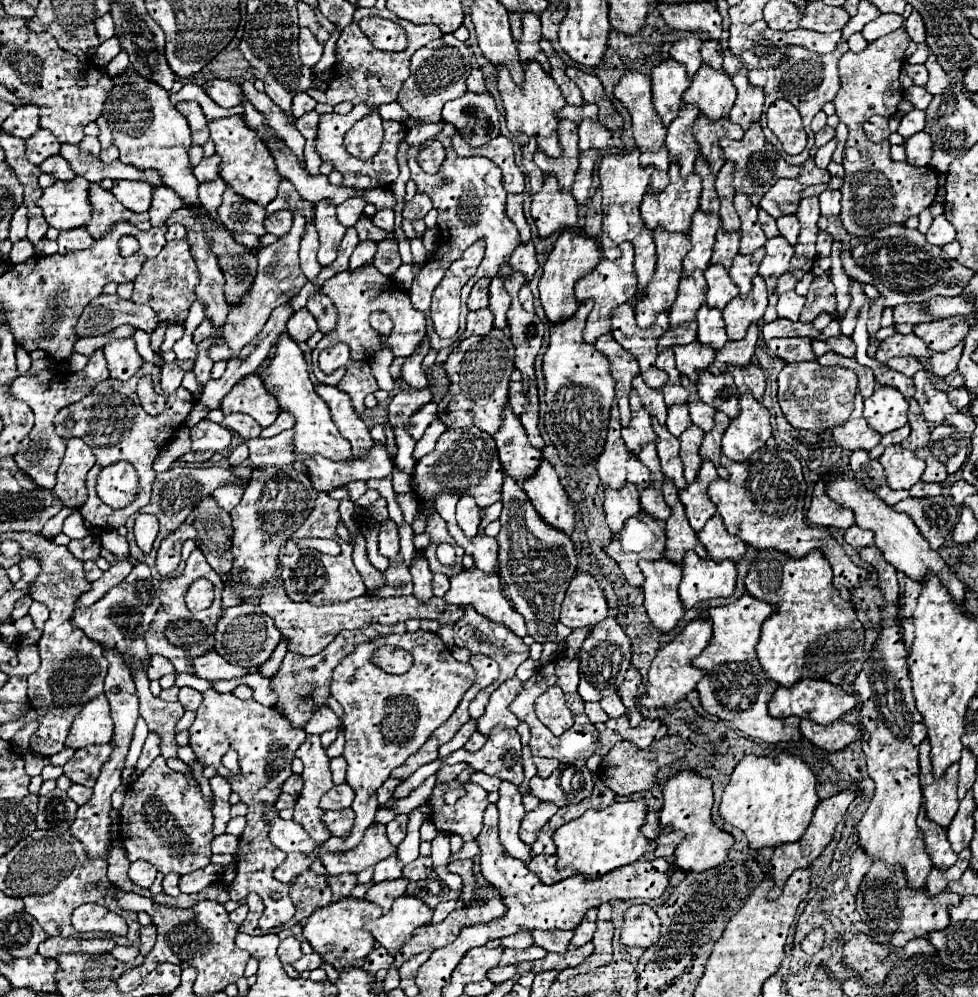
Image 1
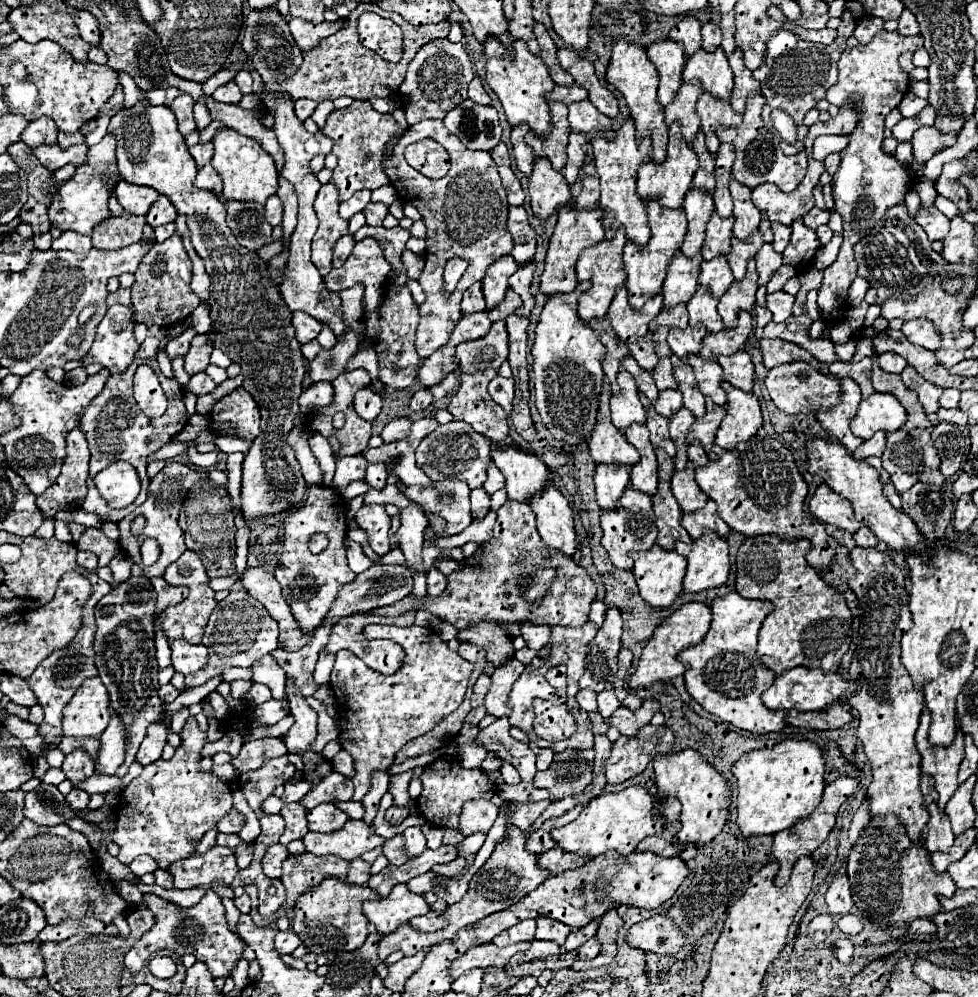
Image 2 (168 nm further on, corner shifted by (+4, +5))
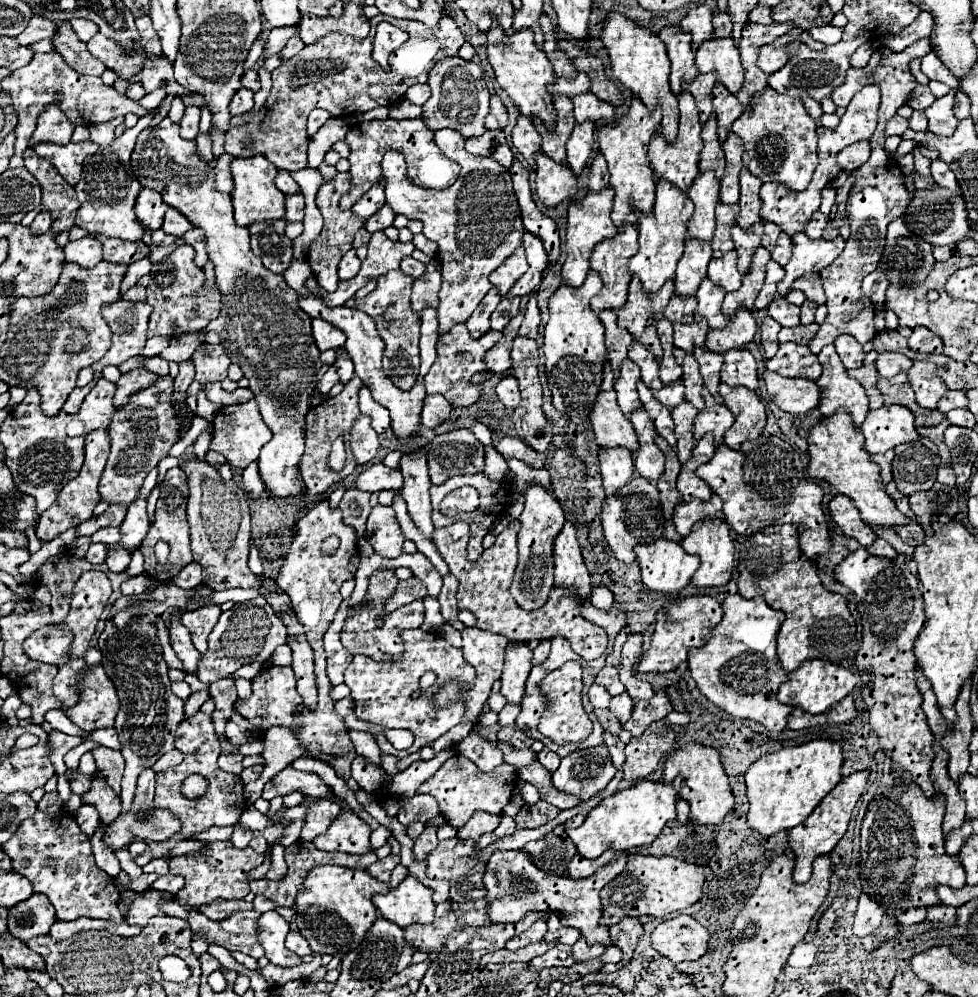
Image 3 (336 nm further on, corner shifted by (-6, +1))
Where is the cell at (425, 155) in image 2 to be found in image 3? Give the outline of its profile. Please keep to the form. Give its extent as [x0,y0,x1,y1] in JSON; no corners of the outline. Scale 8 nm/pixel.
[340,116,458,210]

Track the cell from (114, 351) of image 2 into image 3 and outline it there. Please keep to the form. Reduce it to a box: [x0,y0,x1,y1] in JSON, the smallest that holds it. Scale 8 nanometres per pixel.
[92,298,150,372]

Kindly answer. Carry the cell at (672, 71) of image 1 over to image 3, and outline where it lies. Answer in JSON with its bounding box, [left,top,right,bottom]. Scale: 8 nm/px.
[658,26,700,96]

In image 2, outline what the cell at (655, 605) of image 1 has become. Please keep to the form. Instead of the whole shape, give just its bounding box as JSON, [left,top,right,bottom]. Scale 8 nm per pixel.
[630,544,686,608]

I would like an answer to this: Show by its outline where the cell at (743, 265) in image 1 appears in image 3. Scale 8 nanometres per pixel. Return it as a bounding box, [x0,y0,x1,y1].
[732,222,762,274]

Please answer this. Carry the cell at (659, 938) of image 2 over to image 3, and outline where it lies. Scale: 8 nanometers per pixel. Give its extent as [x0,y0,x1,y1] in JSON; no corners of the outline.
[652,914,710,964]

